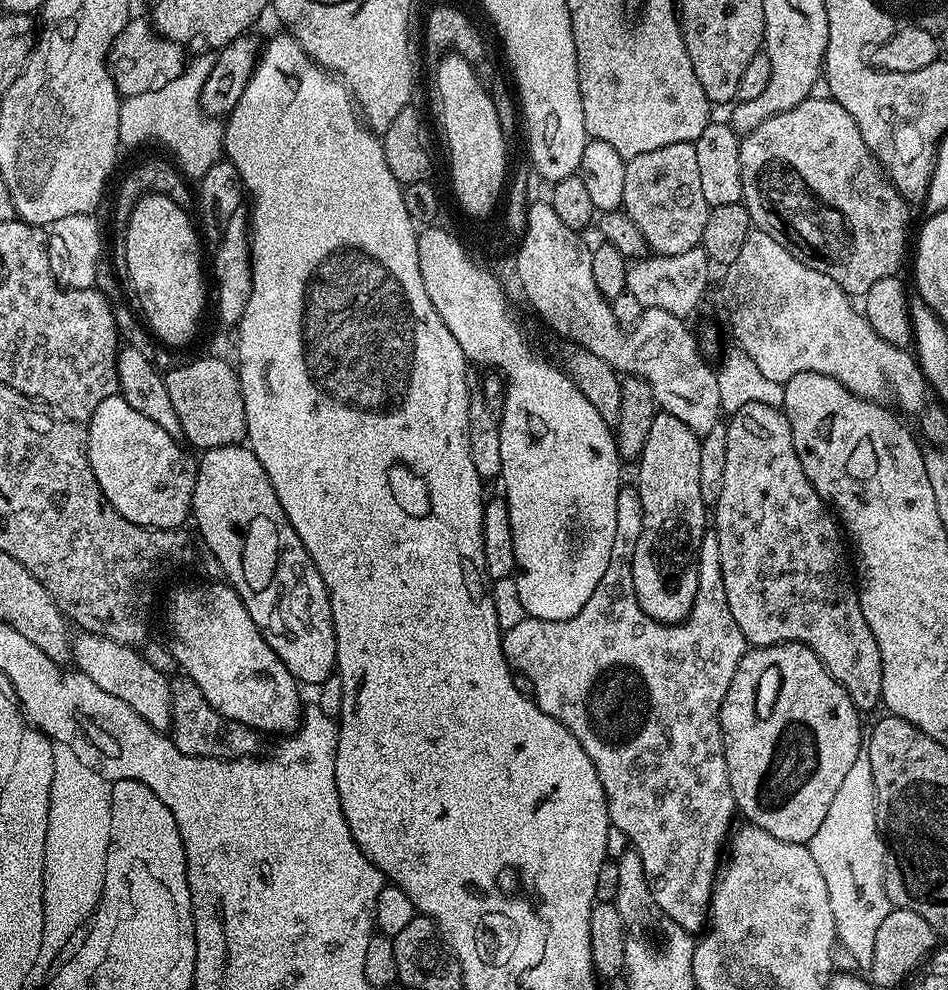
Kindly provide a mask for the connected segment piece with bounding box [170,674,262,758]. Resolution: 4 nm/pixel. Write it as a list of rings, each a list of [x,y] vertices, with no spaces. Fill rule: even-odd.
[[[179,675],[172,685],[172,727],[170,739],[182,754],[187,756],[214,756],[217,758],[252,758],[260,748],[261,733],[244,724],[224,719],[218,710],[202,698],[202,690],[186,675]]]

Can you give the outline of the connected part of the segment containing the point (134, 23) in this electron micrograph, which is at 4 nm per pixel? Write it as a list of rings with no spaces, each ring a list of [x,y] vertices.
[[[129,19],[108,54],[108,73],[116,83],[117,92],[127,98],[162,90],[162,86],[174,82],[174,78],[183,74],[186,67],[184,52],[180,48],[183,47],[177,41],[161,36],[149,21],[147,24],[144,20]]]

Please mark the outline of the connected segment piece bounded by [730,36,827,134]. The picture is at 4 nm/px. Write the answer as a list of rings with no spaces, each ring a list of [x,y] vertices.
[[[764,36],[763,51],[770,58],[770,83],[759,98],[739,101],[732,112],[730,123],[738,134],[754,131],[766,118],[782,114],[812,95],[812,87],[822,79],[824,55],[826,54],[824,36]]]

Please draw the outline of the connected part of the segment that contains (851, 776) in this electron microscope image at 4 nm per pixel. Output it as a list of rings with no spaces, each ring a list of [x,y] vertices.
[[[861,750],[858,758],[854,758],[854,766],[846,774],[846,779],[840,783],[839,790],[834,793],[834,802],[830,802],[830,810],[826,810],[826,819],[822,821],[822,826],[818,826],[818,834],[807,843],[810,854],[814,862],[818,862],[818,870],[822,870],[822,878],[826,878],[826,894],[830,894],[830,910],[834,910],[834,926],[836,927],[836,938],[841,949],[852,955],[852,960],[858,967],[864,970],[871,969],[872,959],[874,958],[874,938],[878,935],[878,926],[886,919],[886,914],[891,912],[894,905],[888,900],[886,886],[884,885],[884,837],[876,828],[876,787],[874,786],[874,770],[870,770],[870,754],[867,750]]]

